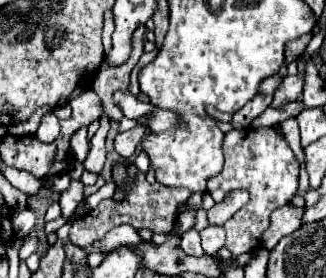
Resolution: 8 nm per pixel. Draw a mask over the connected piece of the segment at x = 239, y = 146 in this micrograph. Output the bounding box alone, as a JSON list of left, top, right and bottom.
[208,128,300,258]

